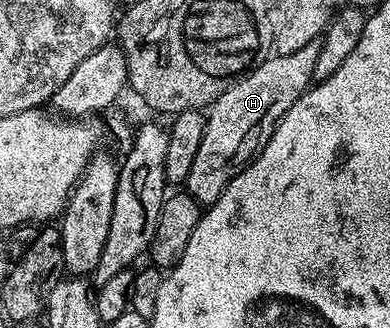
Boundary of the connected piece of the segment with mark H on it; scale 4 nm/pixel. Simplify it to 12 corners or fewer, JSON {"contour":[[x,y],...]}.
{"contour":[[319,40],[211,103],[185,183],[213,205],[312,85]]}

